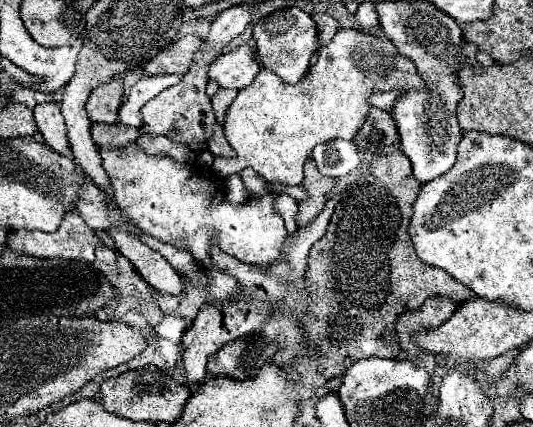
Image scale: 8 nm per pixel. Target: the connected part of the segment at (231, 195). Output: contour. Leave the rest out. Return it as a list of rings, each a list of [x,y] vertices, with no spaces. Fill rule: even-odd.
[[[238,173],[230,175],[226,179],[226,199],[230,203],[246,203],[246,197],[250,197],[250,195],[248,195],[248,191],[246,191],[240,175]]]

